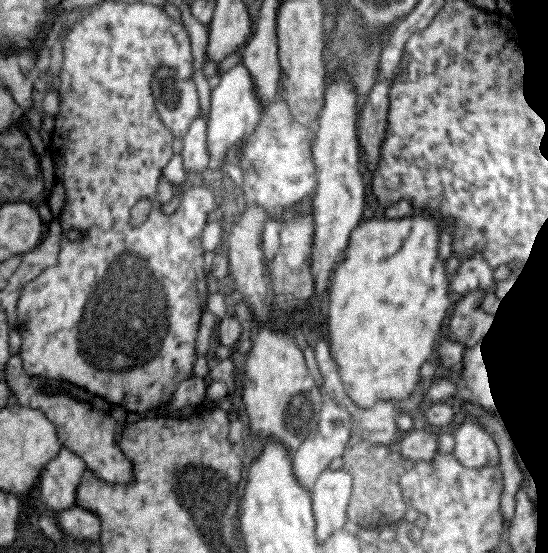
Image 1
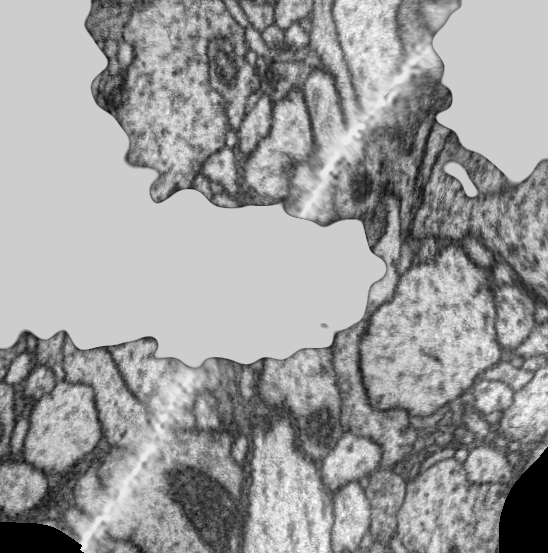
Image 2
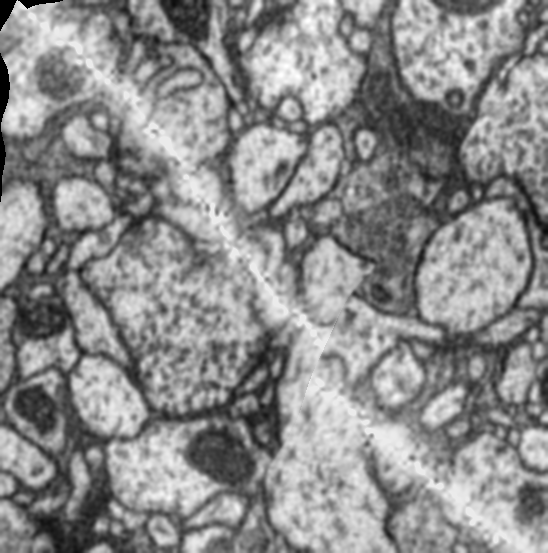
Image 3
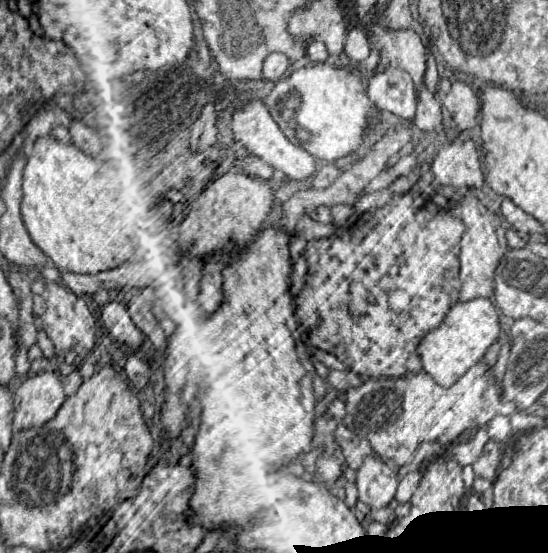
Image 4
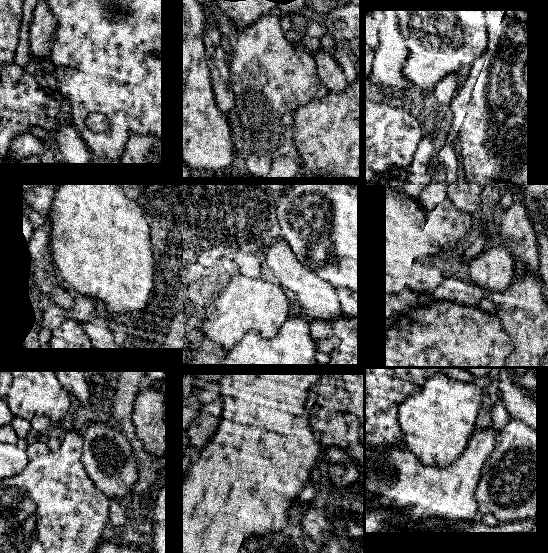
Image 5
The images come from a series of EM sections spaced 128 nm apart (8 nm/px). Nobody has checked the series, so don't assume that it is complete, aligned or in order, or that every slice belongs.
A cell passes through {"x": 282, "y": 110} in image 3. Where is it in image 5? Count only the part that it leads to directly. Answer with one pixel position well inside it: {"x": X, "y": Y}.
{"x": 284, "y": 170}

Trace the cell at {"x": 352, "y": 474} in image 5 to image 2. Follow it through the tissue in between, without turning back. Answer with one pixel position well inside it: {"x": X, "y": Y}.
{"x": 205, "y": 411}

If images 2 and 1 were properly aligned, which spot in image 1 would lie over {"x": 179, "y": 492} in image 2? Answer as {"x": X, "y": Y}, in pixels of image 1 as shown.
{"x": 163, "y": 486}

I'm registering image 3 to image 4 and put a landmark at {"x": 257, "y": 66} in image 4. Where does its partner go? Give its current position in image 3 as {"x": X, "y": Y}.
{"x": 317, "y": 111}

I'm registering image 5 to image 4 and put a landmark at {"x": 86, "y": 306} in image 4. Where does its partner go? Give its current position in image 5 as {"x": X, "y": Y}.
{"x": 57, "y": 381}

